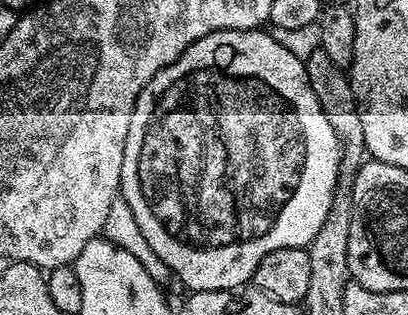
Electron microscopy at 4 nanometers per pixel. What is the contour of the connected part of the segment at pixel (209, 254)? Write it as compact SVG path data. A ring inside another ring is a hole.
M265 30L213 31L200 37L174 63L162 67L152 77L140 94L132 109L132 121L128 121L128 135L124 141L124 165L120 173L120 198L128 201L140 233L144 233L152 253L172 269L174 278L183 288L195 291L232 291L249 284L254 277L256 265L268 253L289 247L307 248L313 237L320 231L329 206L332 205L334 187L337 185L339 143L336 133L328 123L328 117L321 111L316 95L309 85L306 64L292 57L284 45L274 40L273 34Z

